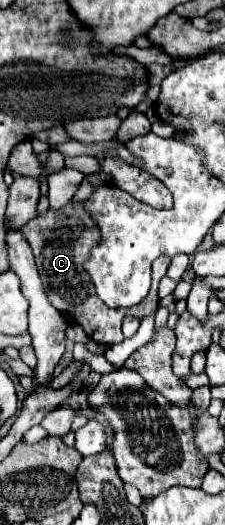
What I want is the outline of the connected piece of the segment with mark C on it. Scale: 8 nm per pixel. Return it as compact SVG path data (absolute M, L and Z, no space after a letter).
M70 203L62 211L48 211L46 215L34 217L26 227L22 227L22 237L26 237L28 245L34 251L36 257L36 267L40 271L40 279L44 283L46 295L50 303L64 315L70 317L70 321L78 323L92 341L102 343L102 345L114 345L124 339L122 335L122 319L124 315L136 315L136 317L146 317L148 313L156 311L158 307L158 283L166 275L166 269L170 265L170 259L164 257L160 267L152 267L152 297L144 299L140 305L130 307L130 309L110 309L106 307L98 295L92 289L90 277L82 271L82 261L88 259L88 253L94 245L100 241L100 231L96 229L92 217L84 211L82 203Z

